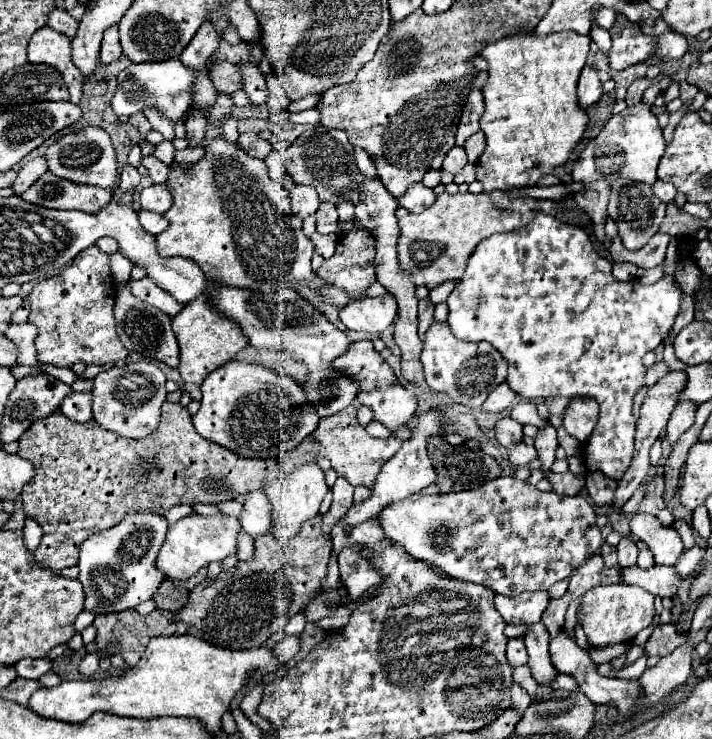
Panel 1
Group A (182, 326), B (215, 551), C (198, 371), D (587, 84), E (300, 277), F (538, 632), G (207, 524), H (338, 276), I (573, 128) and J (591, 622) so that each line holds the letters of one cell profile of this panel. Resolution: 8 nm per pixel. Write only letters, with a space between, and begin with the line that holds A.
A C
B G
D
E
F
H
I
J

